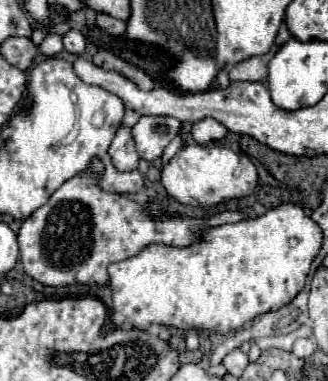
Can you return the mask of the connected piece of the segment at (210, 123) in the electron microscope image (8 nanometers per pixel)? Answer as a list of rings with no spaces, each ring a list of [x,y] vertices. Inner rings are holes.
[[[202,119],[198,123],[194,123],[192,127],[192,135],[198,143],[212,143],[212,141],[220,141],[222,137],[226,137],[228,129],[222,127],[222,123],[218,123],[216,119]]]

